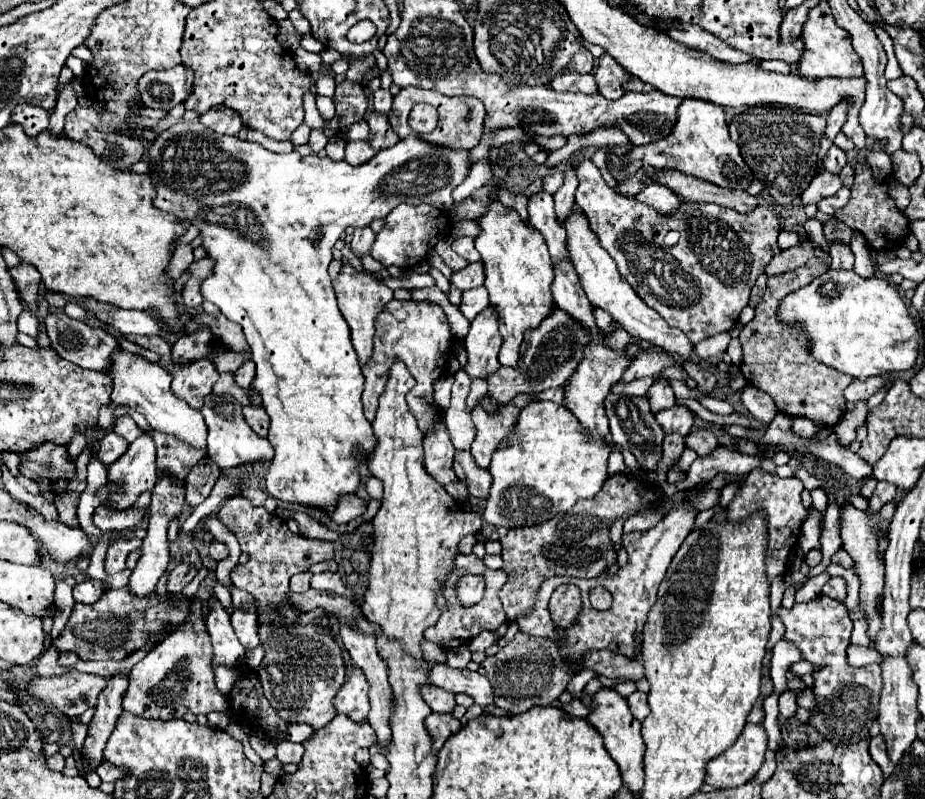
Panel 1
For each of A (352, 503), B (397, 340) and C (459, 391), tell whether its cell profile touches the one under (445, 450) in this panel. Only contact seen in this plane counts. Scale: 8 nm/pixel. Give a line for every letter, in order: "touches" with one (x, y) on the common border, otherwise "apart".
A: apart
B: touches (434, 426)
C: touches (448, 434)

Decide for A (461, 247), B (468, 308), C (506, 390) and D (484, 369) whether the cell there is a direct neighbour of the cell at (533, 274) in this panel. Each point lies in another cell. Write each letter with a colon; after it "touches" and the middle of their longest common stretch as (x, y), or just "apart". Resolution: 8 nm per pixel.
A: touches (476, 249)
B: touches (488, 294)
C: touches (524, 339)
D: touches (499, 332)

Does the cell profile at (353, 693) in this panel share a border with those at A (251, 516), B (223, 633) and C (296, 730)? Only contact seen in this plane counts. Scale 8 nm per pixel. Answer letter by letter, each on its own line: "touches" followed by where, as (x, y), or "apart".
A: touches (335, 695)
B: apart
C: apart

